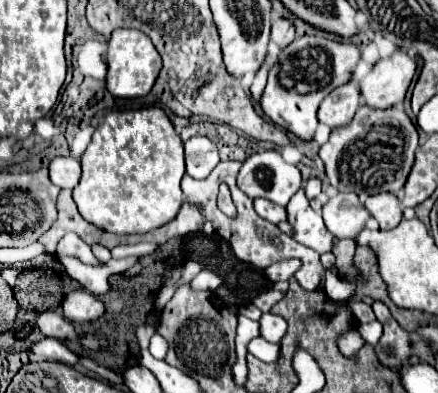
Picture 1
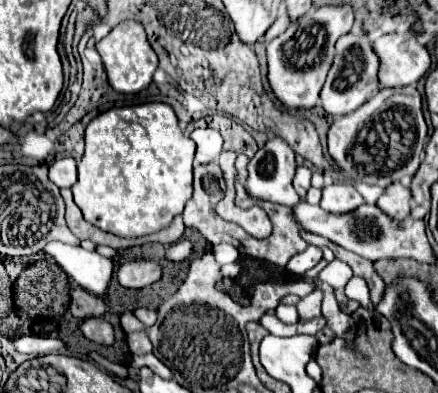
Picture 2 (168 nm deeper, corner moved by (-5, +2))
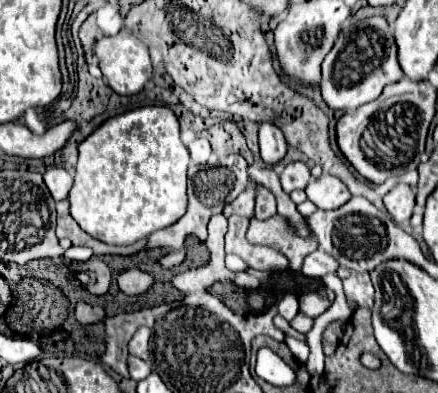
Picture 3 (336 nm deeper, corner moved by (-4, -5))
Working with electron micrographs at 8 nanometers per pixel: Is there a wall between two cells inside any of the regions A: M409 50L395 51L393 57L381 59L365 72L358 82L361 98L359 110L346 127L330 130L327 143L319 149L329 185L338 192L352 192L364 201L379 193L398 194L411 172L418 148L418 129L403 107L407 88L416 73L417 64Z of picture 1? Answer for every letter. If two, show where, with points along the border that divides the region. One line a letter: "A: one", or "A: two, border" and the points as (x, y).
A: two, border (361, 103), (363, 102), (377, 109), (387, 109), (396, 105), (400, 107)

